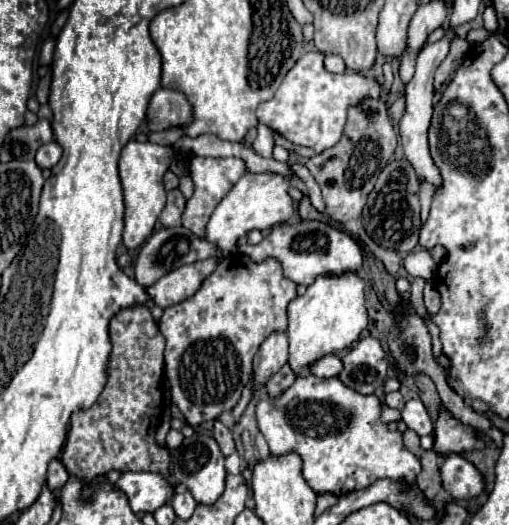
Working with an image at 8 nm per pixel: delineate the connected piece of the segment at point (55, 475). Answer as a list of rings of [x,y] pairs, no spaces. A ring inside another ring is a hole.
[[[60,459],[50,461],[50,465],[48,465],[48,477],[46,477],[48,489],[50,489],[50,491],[60,489],[60,487],[64,485],[64,481],[68,481],[68,471],[64,469],[62,461],[60,461]]]

